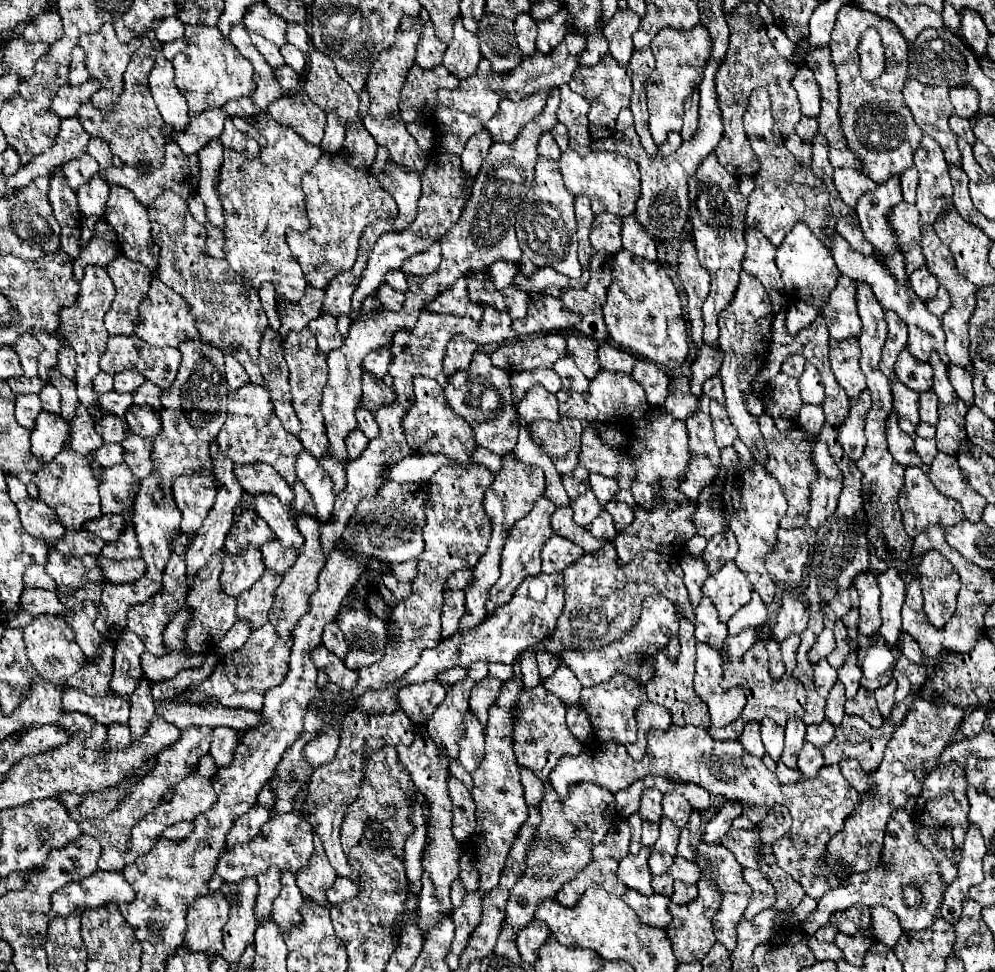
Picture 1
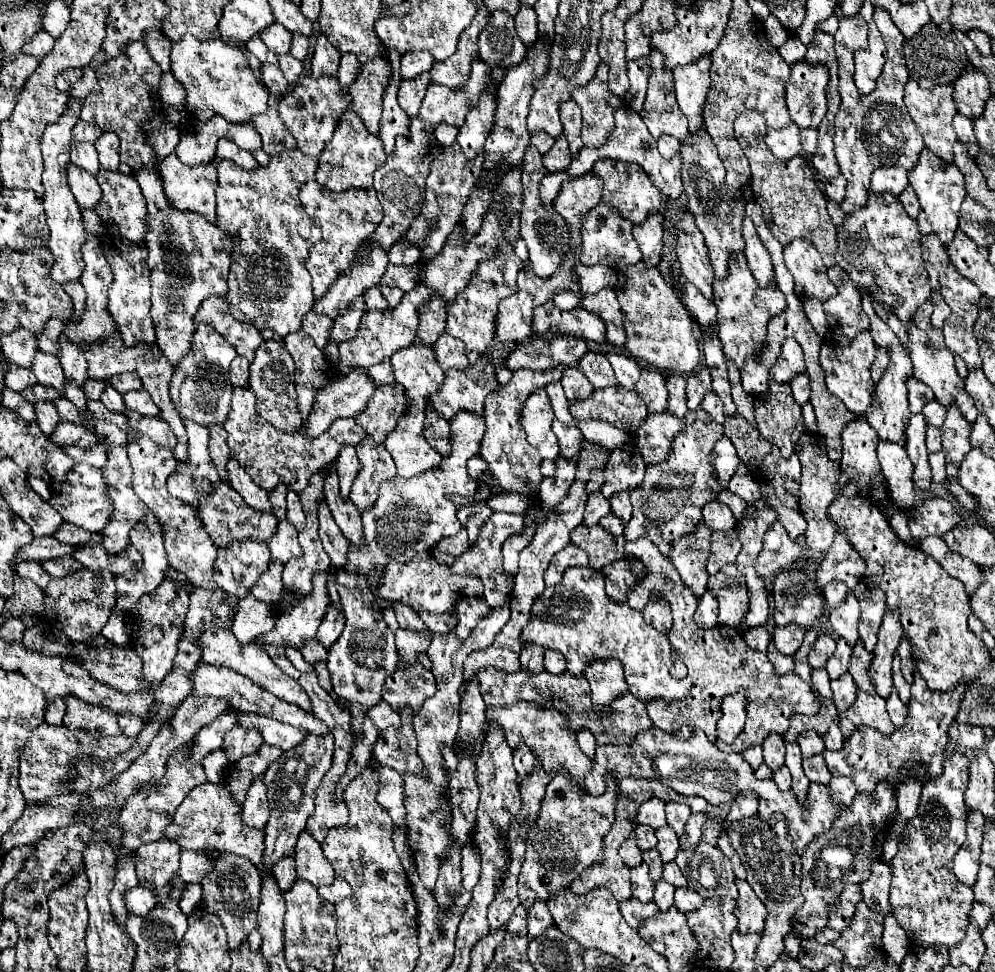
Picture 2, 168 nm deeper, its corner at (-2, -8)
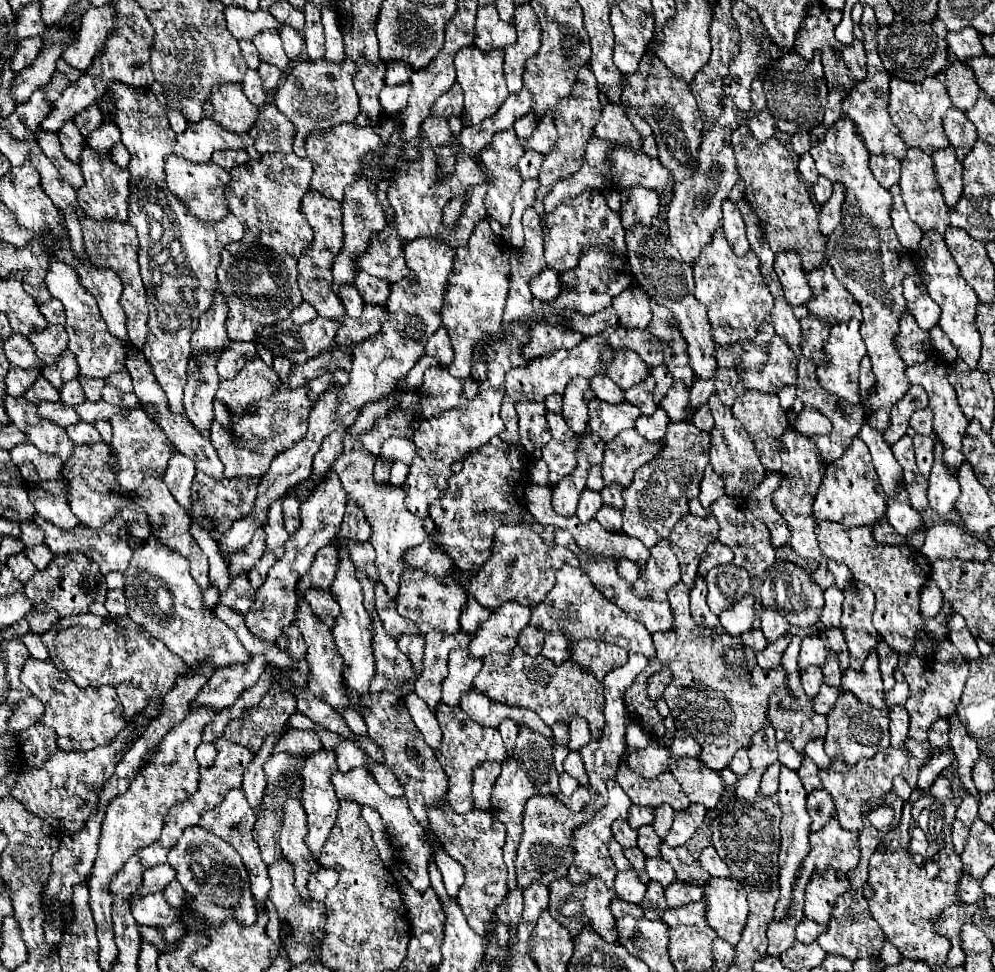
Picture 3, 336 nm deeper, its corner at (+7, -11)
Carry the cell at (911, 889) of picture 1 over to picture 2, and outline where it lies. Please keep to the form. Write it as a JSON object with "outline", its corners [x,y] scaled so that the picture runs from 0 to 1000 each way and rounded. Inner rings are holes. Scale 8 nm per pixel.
{"outline":[[[960,775],[950,781],[948,795],[928,808],[924,838],[912,849],[904,863],[904,876],[893,886],[897,894],[893,923],[897,941],[918,972],[948,970],[956,974],[970,964],[972,943],[978,931],[978,917],[962,906],[962,902],[956,898],[956,890],[960,878],[970,865],[972,832],[968,818],[974,803],[974,785],[976,783],[970,775]]]}

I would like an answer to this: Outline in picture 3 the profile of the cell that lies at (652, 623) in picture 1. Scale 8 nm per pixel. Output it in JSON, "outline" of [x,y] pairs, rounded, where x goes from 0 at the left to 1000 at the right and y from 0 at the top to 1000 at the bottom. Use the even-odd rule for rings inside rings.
{"outline":[[[565,582],[559,593],[559,603],[549,613],[549,617],[535,626],[533,642],[541,642],[547,646],[547,650],[569,650],[569,654],[575,660],[581,660],[585,656],[595,658],[607,658],[613,663],[621,663],[631,671],[647,673],[651,677],[657,677],[657,663],[655,654],[649,650],[647,642],[641,638],[633,638],[615,617],[609,617],[605,609],[593,601],[593,595],[583,586],[575,582]]]}

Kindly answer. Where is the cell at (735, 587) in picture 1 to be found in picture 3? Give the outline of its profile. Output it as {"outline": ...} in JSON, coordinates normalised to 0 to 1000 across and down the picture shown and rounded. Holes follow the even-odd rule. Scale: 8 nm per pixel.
{"outline":[[[736,578],[716,584],[708,597],[712,601],[712,623],[718,632],[734,626],[754,609],[754,591]]]}

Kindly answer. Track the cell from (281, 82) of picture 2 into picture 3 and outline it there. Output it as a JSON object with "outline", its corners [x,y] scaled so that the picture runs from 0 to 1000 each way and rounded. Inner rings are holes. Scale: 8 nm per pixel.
{"outline":[[[247,72],[247,78],[245,78],[241,88],[243,88],[243,95],[247,97],[247,101],[255,109],[265,109],[267,95],[263,95],[263,84],[259,82],[259,74],[257,72]]]}

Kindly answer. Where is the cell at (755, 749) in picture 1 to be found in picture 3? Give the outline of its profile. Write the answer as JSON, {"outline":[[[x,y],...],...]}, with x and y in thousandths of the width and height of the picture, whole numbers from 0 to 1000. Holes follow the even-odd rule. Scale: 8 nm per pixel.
{"outline":[[[746,770],[746,772],[742,772],[740,774],[740,778],[738,778],[738,782],[734,784],[734,790],[736,790],[736,794],[742,798],[742,800],[746,800],[752,792],[754,792],[754,784],[752,784],[752,776],[750,776],[750,772]]]}

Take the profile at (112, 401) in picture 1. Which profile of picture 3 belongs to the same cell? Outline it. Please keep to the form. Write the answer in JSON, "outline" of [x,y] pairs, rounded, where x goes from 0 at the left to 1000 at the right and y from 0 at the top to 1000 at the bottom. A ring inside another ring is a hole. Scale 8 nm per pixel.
{"outline":[[[78,389],[84,405],[86,405],[86,412],[90,414],[98,414],[103,407],[101,407],[101,401],[105,399],[105,391],[94,391],[94,389]]]}

